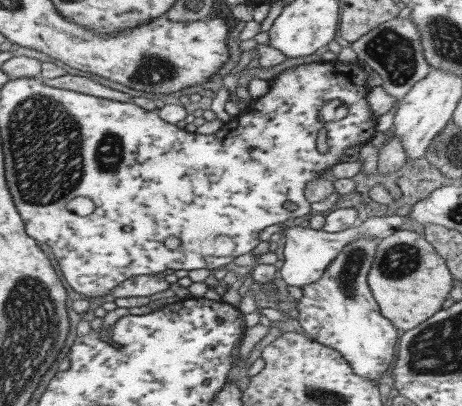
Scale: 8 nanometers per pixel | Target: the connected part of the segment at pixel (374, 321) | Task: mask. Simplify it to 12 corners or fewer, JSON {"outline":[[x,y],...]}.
{"outline":[[380,240],[345,245],[295,309],[308,337],[377,383],[397,328],[367,281]]}

